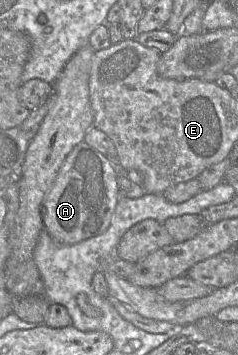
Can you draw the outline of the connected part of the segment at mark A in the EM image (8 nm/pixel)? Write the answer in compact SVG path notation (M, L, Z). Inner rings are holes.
M81 142L66 157L44 200L44 229L63 245L100 235L110 226L118 199L116 167L102 153Z

